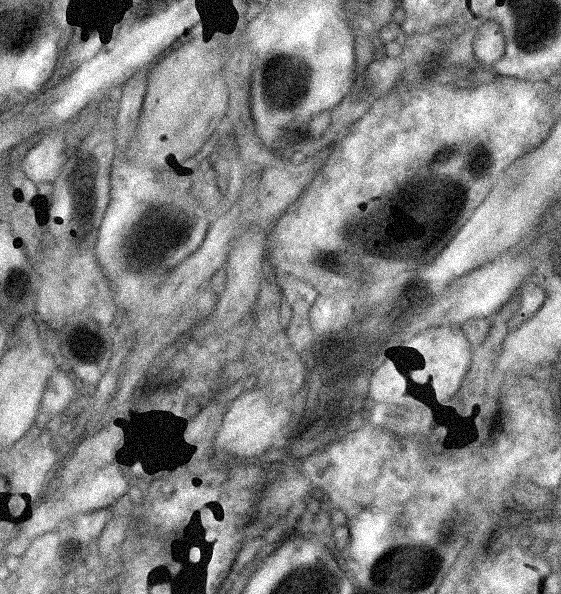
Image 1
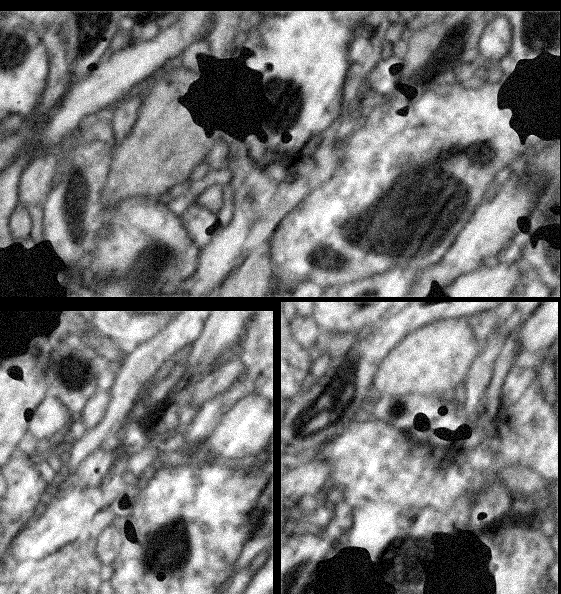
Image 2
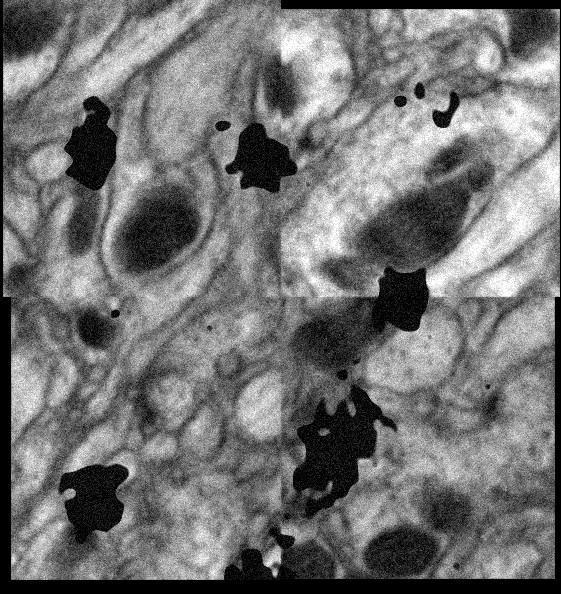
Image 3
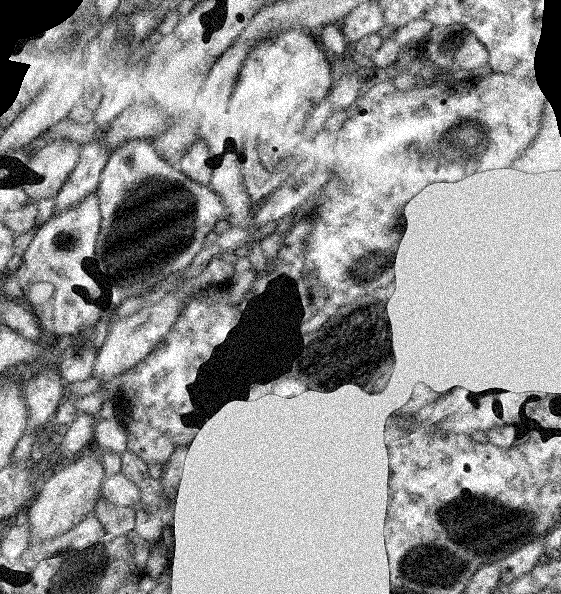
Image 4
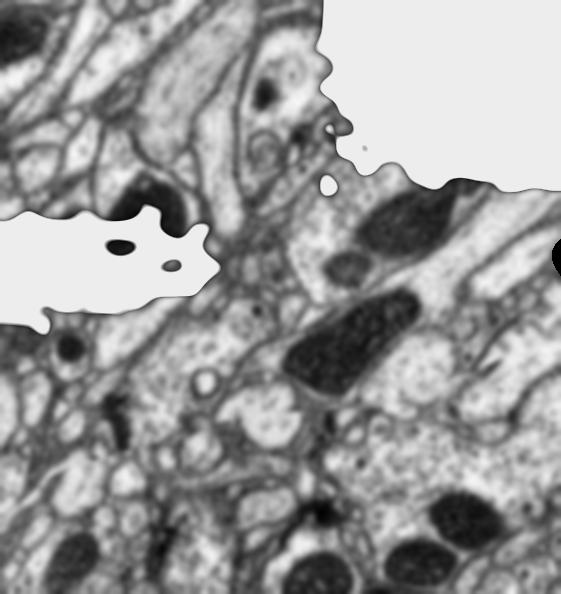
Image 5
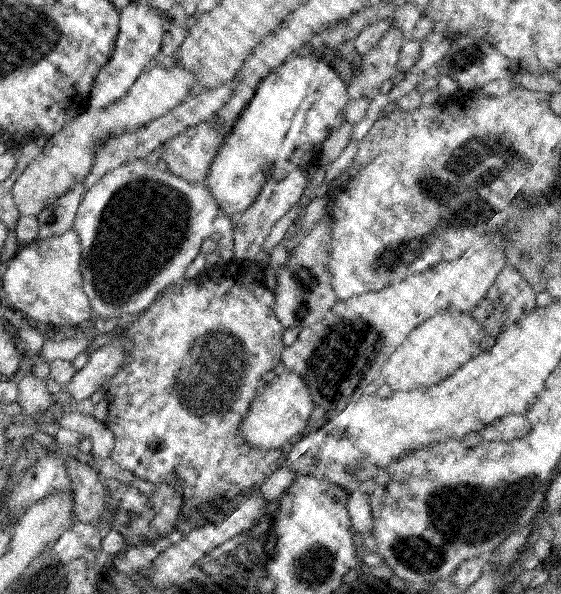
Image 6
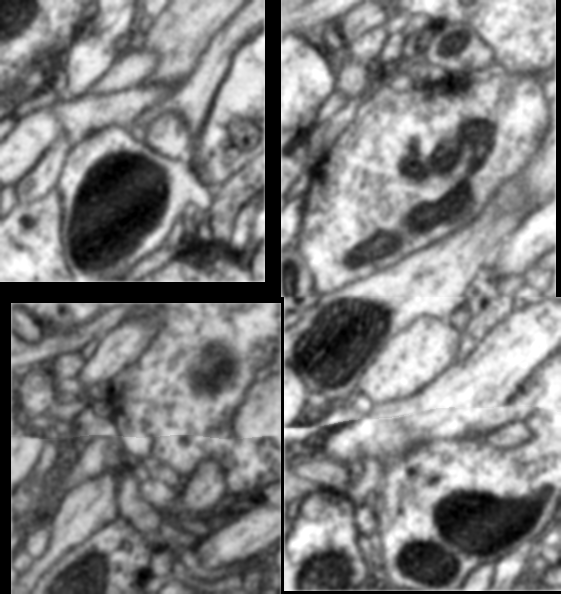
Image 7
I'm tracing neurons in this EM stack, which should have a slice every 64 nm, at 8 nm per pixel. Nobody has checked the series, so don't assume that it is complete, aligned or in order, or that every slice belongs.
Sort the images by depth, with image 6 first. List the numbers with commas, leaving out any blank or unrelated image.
6, 7, 4, 5, 3, 1, 2

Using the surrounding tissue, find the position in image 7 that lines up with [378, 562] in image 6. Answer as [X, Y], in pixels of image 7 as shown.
[389, 570]

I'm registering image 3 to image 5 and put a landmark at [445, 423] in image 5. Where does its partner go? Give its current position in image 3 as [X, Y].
[427, 411]

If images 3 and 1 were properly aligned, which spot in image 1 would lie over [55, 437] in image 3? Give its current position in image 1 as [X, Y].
[45, 451]

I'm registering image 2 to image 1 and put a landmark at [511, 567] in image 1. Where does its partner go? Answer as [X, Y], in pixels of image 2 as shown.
[515, 558]

